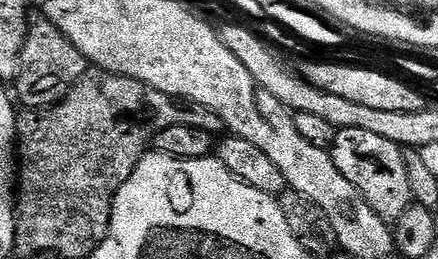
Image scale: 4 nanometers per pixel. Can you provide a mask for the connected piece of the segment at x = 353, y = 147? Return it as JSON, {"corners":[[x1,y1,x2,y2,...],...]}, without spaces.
{"corners":[[339,129,330,154,334,165,338,165,338,173,342,173,342,177,346,177,346,181,350,181,358,193,362,193,378,217,394,221,402,217,402,213,406,213,413,203,404,153,394,141,386,141,386,137,378,137,378,133,366,133,366,129]]}

